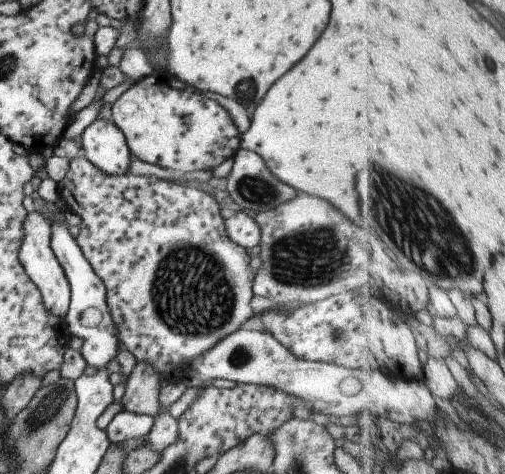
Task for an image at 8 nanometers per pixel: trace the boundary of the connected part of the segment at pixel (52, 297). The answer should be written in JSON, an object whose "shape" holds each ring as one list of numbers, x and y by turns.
{"shape":[[34,210,26,213,26,219,22,221,22,231,24,235,22,235,22,243,18,249,18,261,22,263,28,279,38,289,42,307,50,315,64,318,68,305,70,305,70,287,54,253,50,251,50,223,38,210]]}

